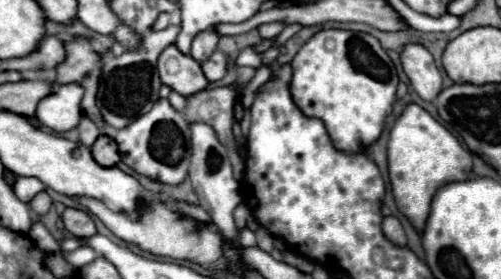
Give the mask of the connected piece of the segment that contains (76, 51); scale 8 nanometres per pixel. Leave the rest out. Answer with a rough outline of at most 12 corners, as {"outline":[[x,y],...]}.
{"outline":[[87,37],[65,43],[53,83],[81,85],[83,115],[107,127],[97,107],[103,59]]}

